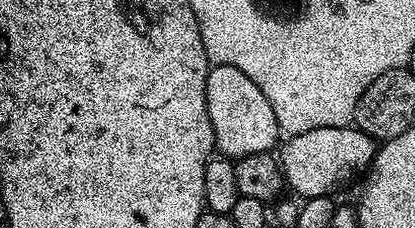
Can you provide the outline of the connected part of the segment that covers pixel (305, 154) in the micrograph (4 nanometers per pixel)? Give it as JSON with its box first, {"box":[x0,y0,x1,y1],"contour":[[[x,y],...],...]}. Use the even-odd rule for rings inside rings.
{"box":[278,126,378,199],"contour":[[[357,126],[322,127],[314,128],[313,131],[306,131],[293,134],[287,138],[281,146],[281,153],[278,153],[278,160],[285,173],[286,183],[302,199],[331,196],[340,185],[344,184],[352,175],[367,170],[376,157],[378,148],[377,140],[370,137],[366,132]]]}

